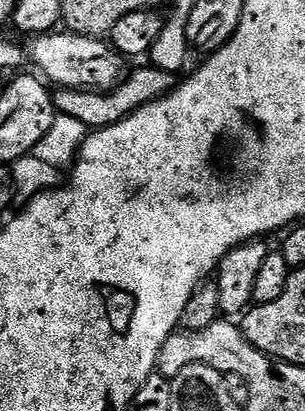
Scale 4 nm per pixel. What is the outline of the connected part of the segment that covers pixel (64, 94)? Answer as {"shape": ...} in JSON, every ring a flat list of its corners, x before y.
{"shape":[[155,67,147,68,136,69,132,74,129,72,118,85,108,92,96,92,93,89,57,88,54,93,57,114,70,115,73,119,78,119,82,124,87,125,92,131,105,129,108,125,126,119,146,103,165,97,178,84,177,74,167,73]]}

